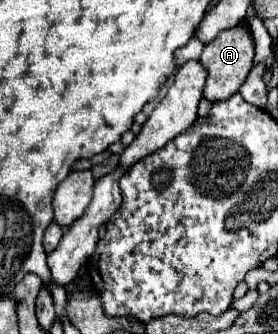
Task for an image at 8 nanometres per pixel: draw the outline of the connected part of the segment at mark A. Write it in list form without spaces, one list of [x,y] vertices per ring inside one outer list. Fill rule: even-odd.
[[[236,25],[232,29],[218,33],[218,37],[214,41],[204,45],[200,63],[208,69],[208,79],[204,85],[204,97],[212,103],[232,97],[240,89],[240,85],[244,83],[246,75],[250,73],[250,69],[254,65],[254,39],[252,39],[250,31],[242,25]]]

